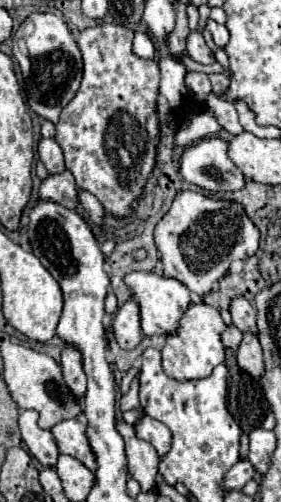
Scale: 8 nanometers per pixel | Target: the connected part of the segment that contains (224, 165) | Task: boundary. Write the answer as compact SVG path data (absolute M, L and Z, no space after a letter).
M216 136L202 138L184 150L180 174L210 192L240 190L244 186L244 174L228 158L228 144Z

